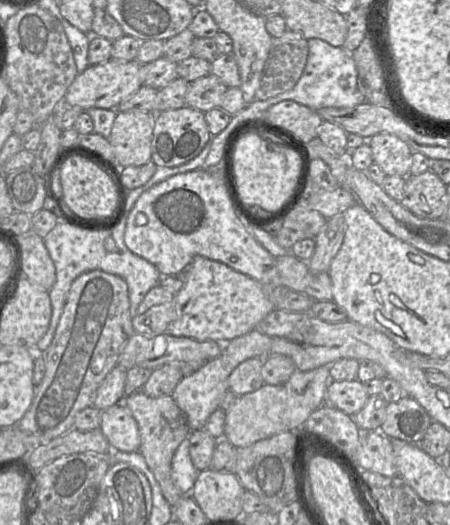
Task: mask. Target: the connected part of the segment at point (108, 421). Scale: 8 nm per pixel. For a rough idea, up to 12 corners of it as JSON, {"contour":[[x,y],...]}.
{"contour":[[123,402],[101,412],[112,450],[139,450],[138,424]]}

